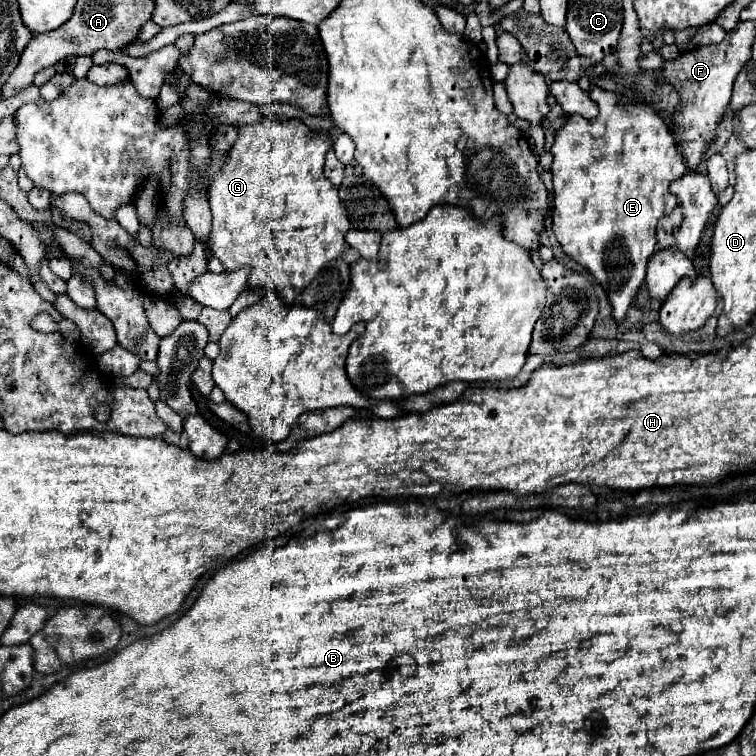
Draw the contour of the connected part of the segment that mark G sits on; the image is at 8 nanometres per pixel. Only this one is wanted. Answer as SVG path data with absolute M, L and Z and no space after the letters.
M269 115L265 117L263 121L259 123L253 123L253 125L237 125L237 141L235 145L229 149L227 153L227 159L225 159L225 165L221 167L221 171L213 177L211 185L209 185L209 205L211 205L211 215L213 215L213 225L211 225L211 249L213 249L213 255L219 257L227 271L237 271L245 265L251 267L251 273L249 273L249 287L255 289L255 287L265 287L265 285L271 285L275 287L281 295L289 297L289 295L299 295L311 281L313 277L317 275L317 271L331 259L337 259L349 245L345 243L345 233L349 231L351 223L349 223L349 217L347 217L347 211L345 207L341 205L341 199L339 199L339 193L337 193L337 187L333 187L333 183L329 183L329 179L323 175L323 163L325 163L325 155L327 151L331 149L333 145L333 139L331 139L331 133L329 131L313 131L309 129L301 119L289 119L289 117L283 117L283 115Z

